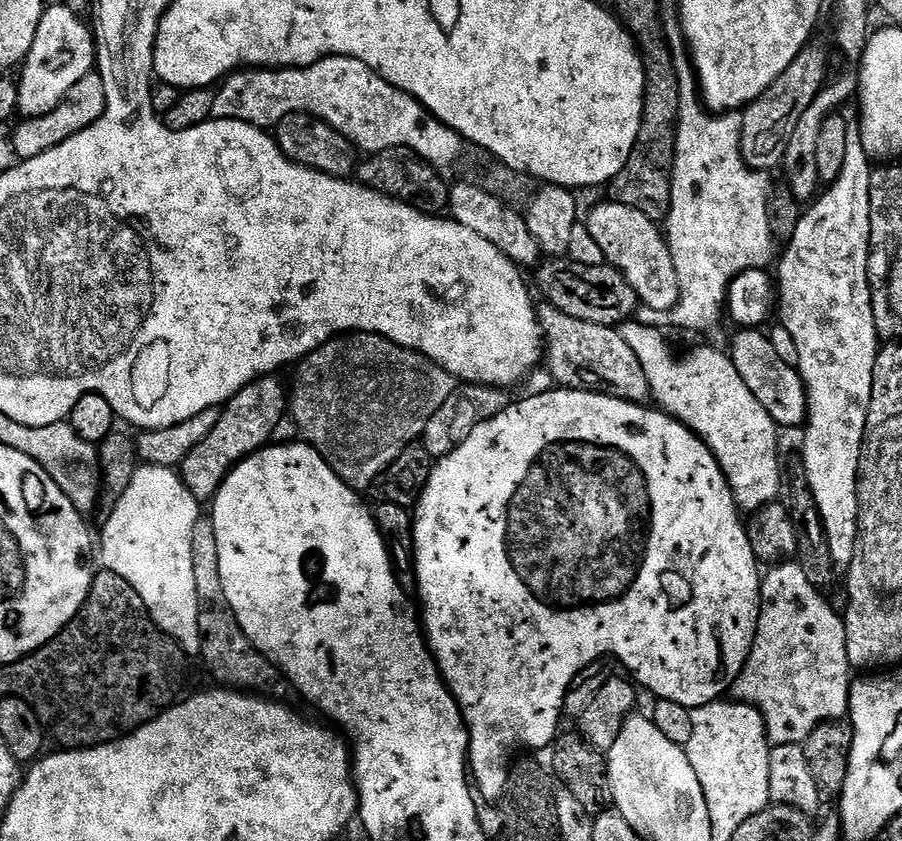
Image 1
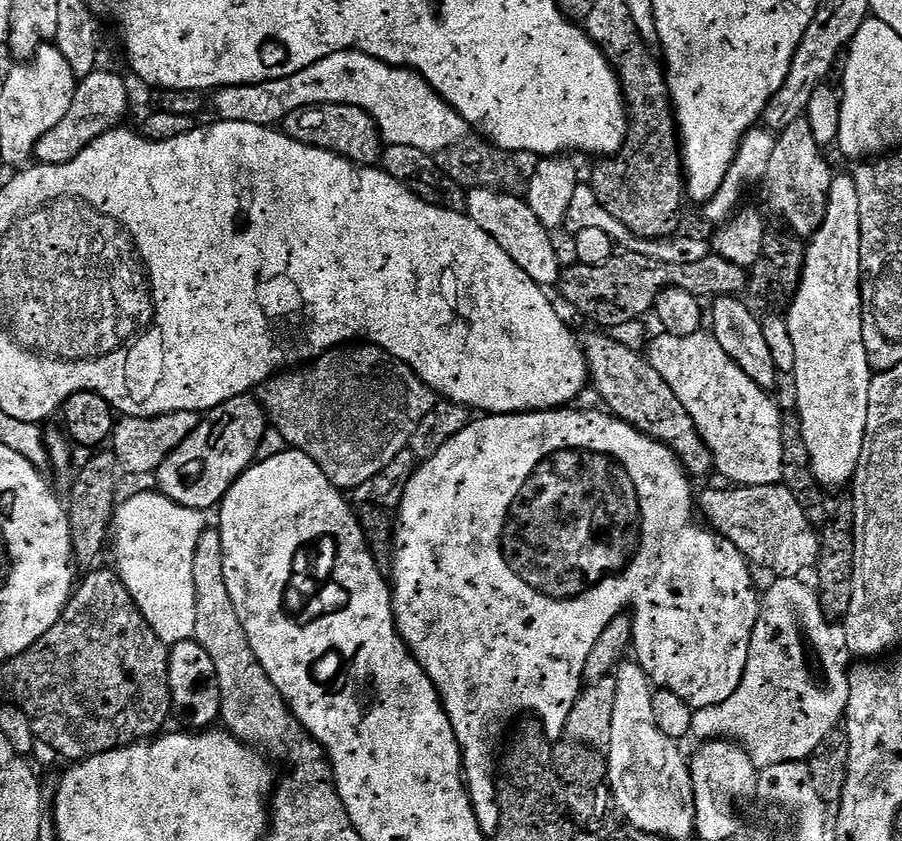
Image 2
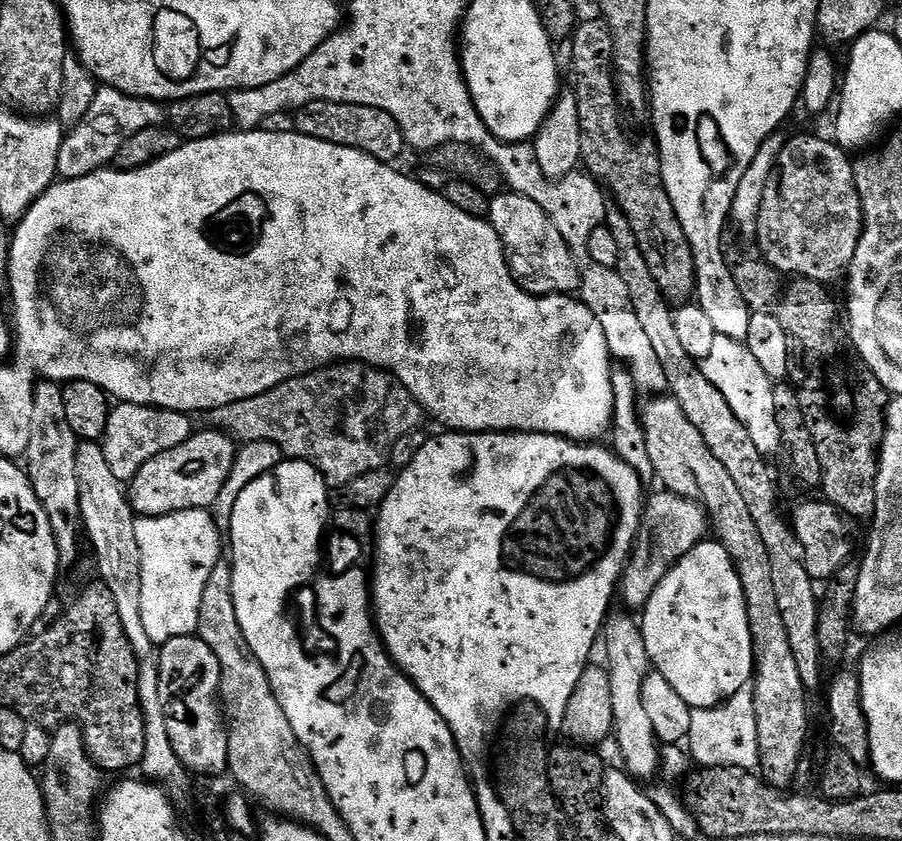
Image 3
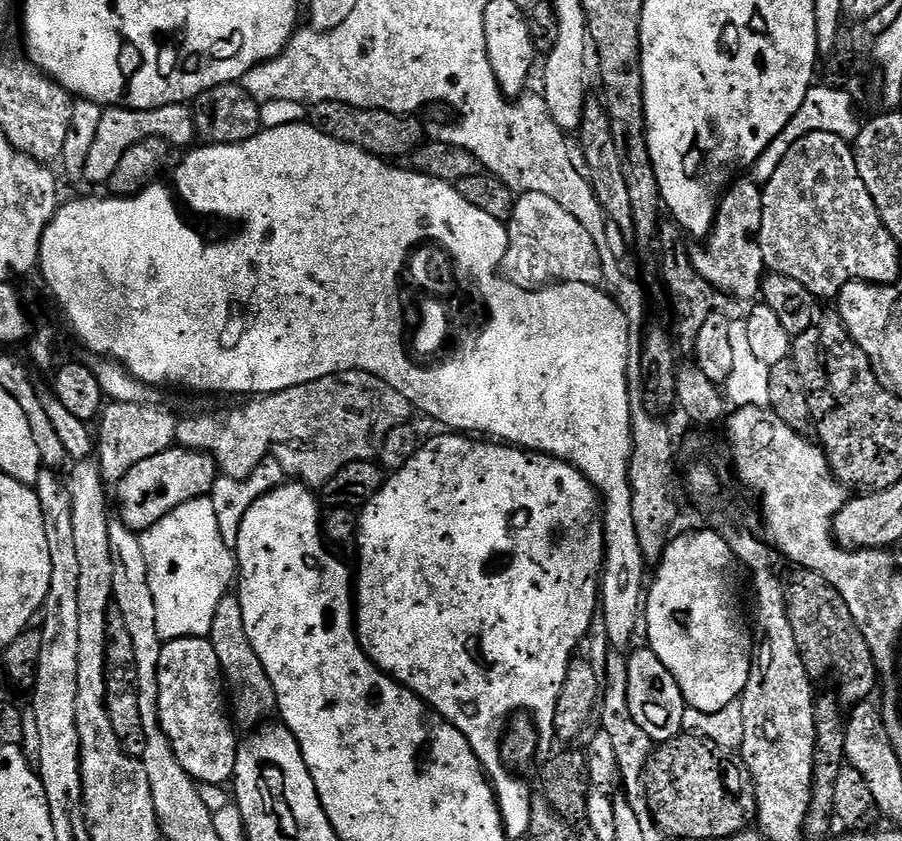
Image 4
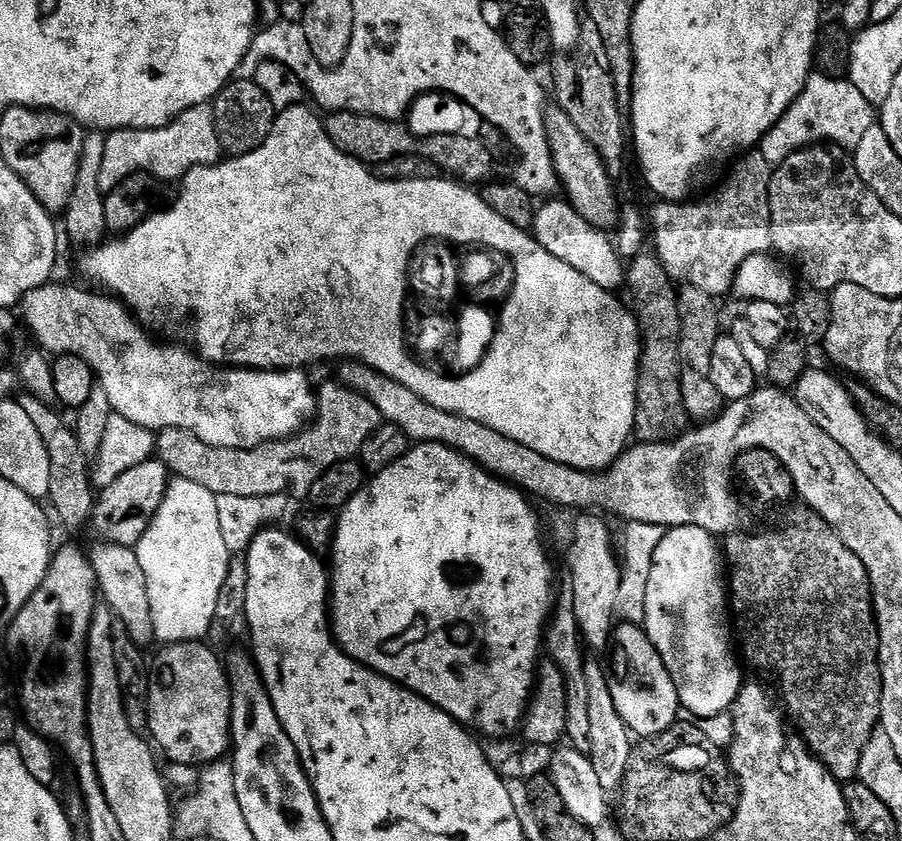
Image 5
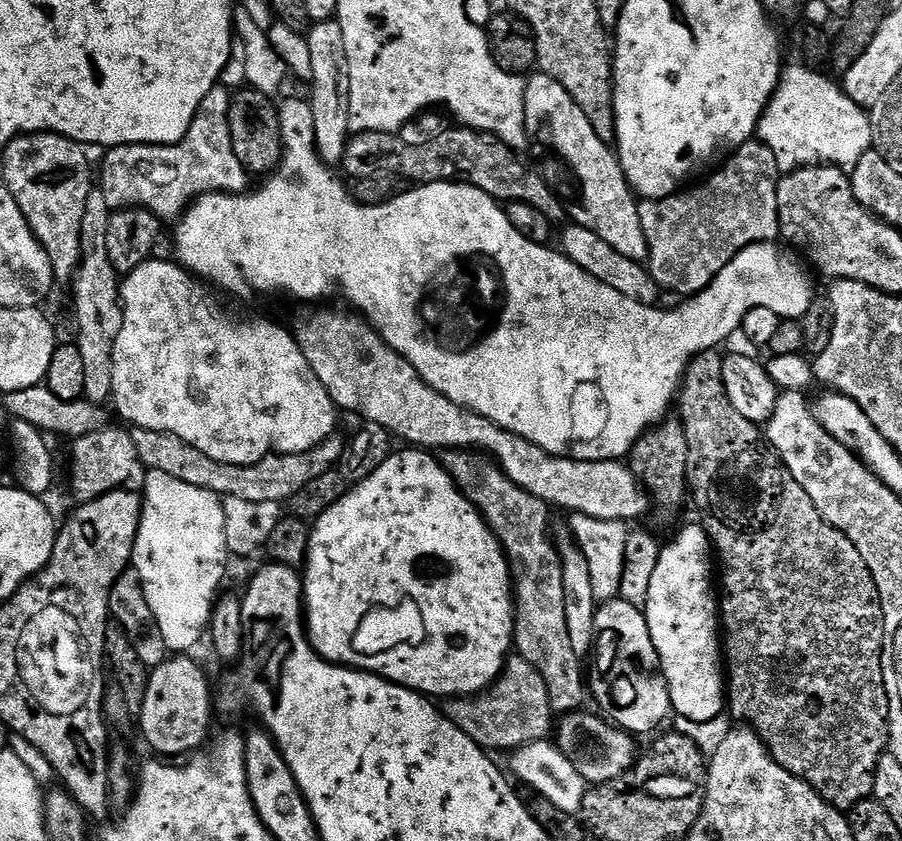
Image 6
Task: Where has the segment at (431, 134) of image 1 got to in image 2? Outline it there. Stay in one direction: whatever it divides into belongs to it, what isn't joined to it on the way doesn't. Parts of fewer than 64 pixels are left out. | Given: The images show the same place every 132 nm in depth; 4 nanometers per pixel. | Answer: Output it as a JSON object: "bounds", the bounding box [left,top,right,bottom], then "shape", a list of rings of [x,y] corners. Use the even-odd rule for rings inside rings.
{"bounds":[215,52,470,154],"shape":[[[339,52],[330,54],[330,58],[322,58],[322,62],[314,62],[306,70],[293,76],[278,78],[261,84],[239,84],[229,88],[215,89],[216,112],[220,120],[226,122],[250,122],[265,126],[276,126],[284,121],[286,114],[299,108],[312,108],[316,104],[349,104],[358,106],[374,118],[380,136],[385,145],[414,146],[414,150],[422,150],[435,154],[454,146],[458,142],[469,139],[470,129],[465,120],[448,105],[447,99],[437,89],[426,82],[417,72],[410,68],[396,68],[392,64],[382,62],[378,58],[370,58],[361,52]]]}

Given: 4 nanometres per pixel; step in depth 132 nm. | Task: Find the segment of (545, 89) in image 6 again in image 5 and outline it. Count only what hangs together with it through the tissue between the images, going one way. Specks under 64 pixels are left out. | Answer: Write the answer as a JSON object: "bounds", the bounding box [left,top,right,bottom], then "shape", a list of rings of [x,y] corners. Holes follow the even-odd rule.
{"bounds":[544,106,621,230],"shape":[[[552,106],[544,113],[546,138],[549,140],[550,154],[553,158],[553,168],[559,180],[559,187],[566,197],[567,203],[590,226],[601,230],[612,230],[617,227],[620,219],[621,205],[616,204],[616,192],[612,189],[613,177],[610,175],[608,165],[602,162],[599,154],[582,138],[574,122],[566,118],[560,107]]]}

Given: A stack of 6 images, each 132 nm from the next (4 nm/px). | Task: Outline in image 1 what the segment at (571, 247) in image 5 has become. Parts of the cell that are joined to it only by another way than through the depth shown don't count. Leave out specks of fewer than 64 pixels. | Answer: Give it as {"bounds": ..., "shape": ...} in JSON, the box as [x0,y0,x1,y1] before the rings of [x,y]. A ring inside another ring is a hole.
{"bounds":[448,182,541,266],"shape":[[[459,182],[451,185],[448,208],[451,219],[466,226],[466,230],[474,230],[474,234],[486,238],[490,246],[498,246],[498,250],[502,250],[502,254],[506,254],[506,258],[510,258],[518,266],[525,266],[524,264],[536,266],[541,263],[540,247],[534,242],[534,236],[528,230],[527,219],[517,209],[511,208],[482,190],[477,190],[474,186]]]}

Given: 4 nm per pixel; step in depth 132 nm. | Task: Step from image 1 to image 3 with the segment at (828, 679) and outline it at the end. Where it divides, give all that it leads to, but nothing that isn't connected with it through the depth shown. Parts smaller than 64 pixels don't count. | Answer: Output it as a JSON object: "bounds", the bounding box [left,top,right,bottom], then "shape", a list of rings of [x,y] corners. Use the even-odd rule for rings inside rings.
{"bounds":[686,683,760,771],"shape":[[[751,683],[742,686],[730,699],[712,708],[693,709],[686,748],[689,757],[701,767],[728,767],[755,771],[760,763],[760,747]]]}

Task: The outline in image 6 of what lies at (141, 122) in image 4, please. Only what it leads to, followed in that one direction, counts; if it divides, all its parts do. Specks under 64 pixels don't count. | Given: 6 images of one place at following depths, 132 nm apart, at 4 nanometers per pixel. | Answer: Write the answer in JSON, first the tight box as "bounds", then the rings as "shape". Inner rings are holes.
{"bounds":[98,86,250,221],"shape":[[[217,86],[202,98],[202,106],[194,114],[194,122],[190,122],[190,130],[186,130],[186,138],[176,144],[123,144],[117,148],[107,149],[103,153],[104,165],[98,168],[98,187],[106,198],[106,206],[113,210],[121,208],[145,208],[160,217],[161,221],[175,221],[184,215],[185,208],[198,196],[207,192],[227,192],[239,194],[249,191],[250,174],[238,162],[238,154],[234,154],[234,142],[230,142],[230,106],[233,93],[227,92],[224,86]]]}

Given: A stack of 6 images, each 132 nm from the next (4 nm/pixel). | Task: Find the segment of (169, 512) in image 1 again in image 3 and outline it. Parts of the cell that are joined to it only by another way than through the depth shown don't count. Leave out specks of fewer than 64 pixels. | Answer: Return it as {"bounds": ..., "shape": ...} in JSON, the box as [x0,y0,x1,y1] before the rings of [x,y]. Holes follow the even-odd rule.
{"bounds":[134,508,222,646],"shape":[[[195,508],[194,510],[175,512],[165,516],[142,516],[137,519],[134,526],[134,534],[138,538],[138,550],[140,551],[140,561],[142,562],[142,626],[146,626],[146,634],[150,634],[150,638],[158,646],[164,645],[172,638],[193,635],[198,626],[198,610],[202,606],[202,590],[206,590],[206,582],[210,579],[210,570],[214,570],[214,566],[222,559],[222,552],[220,552],[222,534],[218,530],[216,520],[212,517],[211,511]]]}

